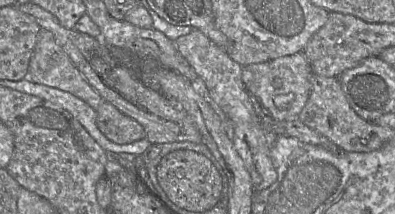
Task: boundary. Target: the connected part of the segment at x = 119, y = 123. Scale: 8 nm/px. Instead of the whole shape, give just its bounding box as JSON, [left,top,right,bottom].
[96,101,146,144]

